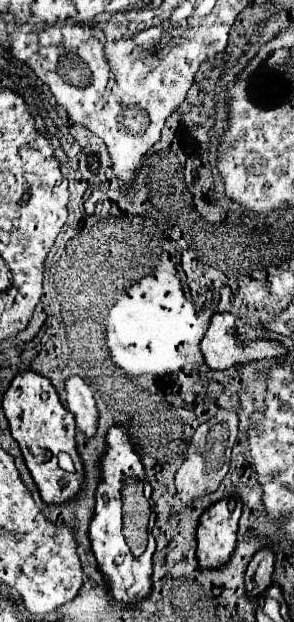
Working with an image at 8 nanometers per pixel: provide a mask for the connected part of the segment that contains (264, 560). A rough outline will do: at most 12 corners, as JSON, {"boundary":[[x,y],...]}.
{"boundary":[[262,546],[246,570],[248,594],[272,584],[274,552]]}

